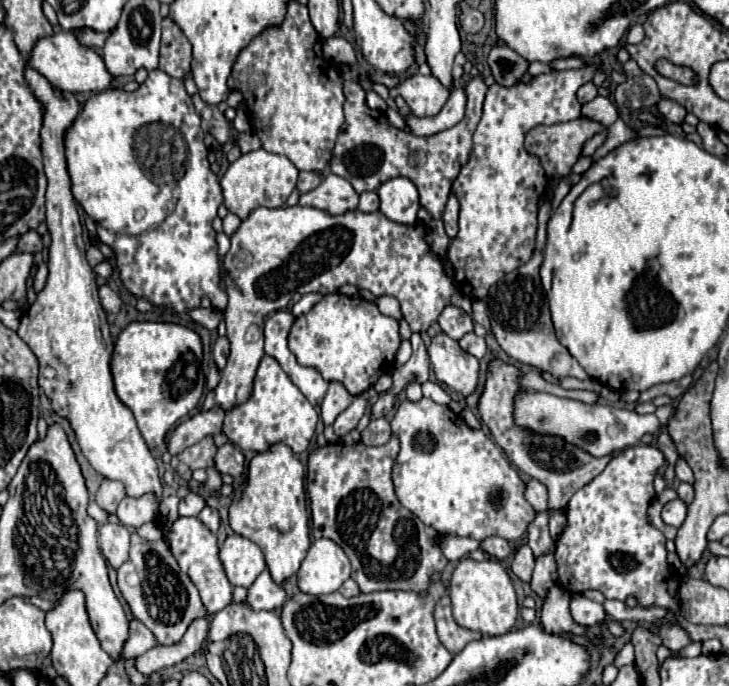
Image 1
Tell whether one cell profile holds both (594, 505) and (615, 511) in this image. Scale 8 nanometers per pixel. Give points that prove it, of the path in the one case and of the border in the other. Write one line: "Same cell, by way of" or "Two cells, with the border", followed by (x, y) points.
Same cell, by way of (604, 506)

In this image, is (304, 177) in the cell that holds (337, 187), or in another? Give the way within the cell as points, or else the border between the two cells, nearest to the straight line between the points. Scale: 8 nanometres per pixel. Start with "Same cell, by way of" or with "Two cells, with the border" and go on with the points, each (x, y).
Two cells, with the border (301, 194), (317, 188), (323, 181), (325, 173)

